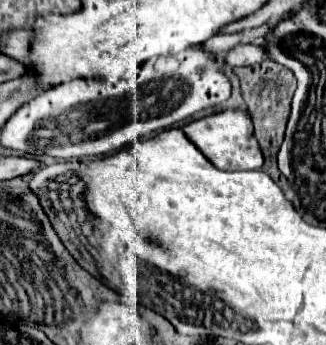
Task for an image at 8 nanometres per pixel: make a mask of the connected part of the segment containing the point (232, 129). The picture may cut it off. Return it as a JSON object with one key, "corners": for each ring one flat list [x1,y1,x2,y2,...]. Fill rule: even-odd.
{"corners":[[226,109,226,111,214,113,214,115,202,117,198,121,184,125,182,131,196,145,196,149,202,151,202,155,208,161,212,161,212,165,218,169,226,169,226,171,260,169,264,163,262,151,254,137,254,127,252,127,250,115,244,109]]}

